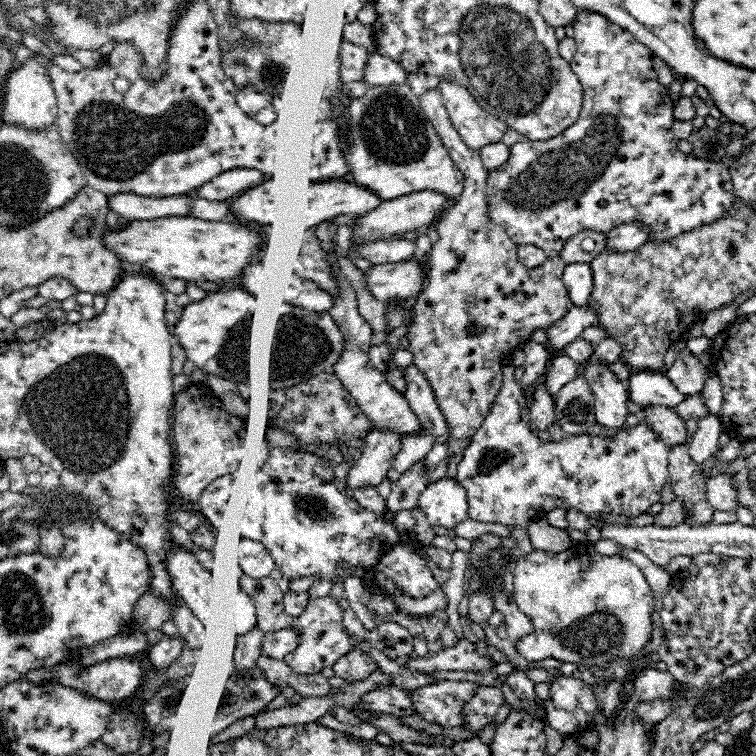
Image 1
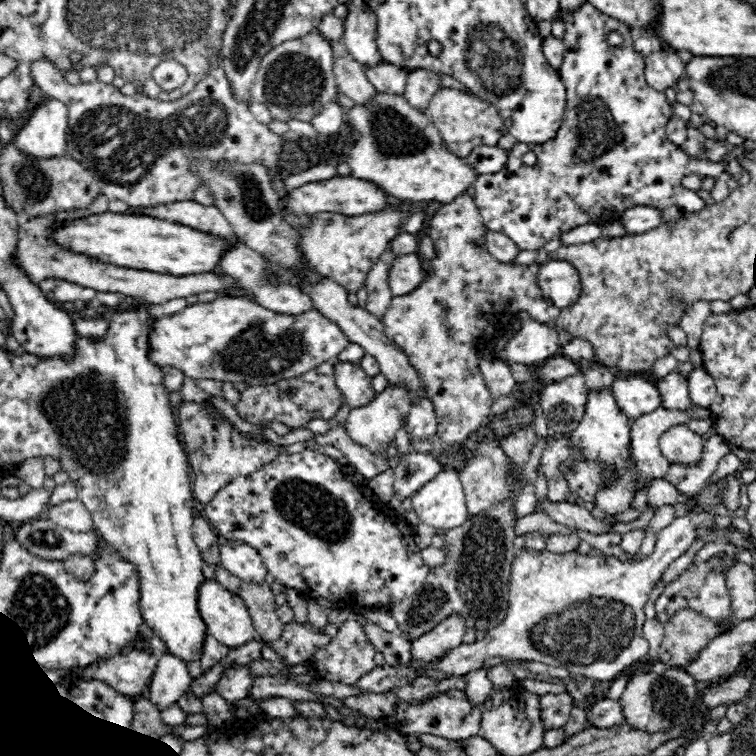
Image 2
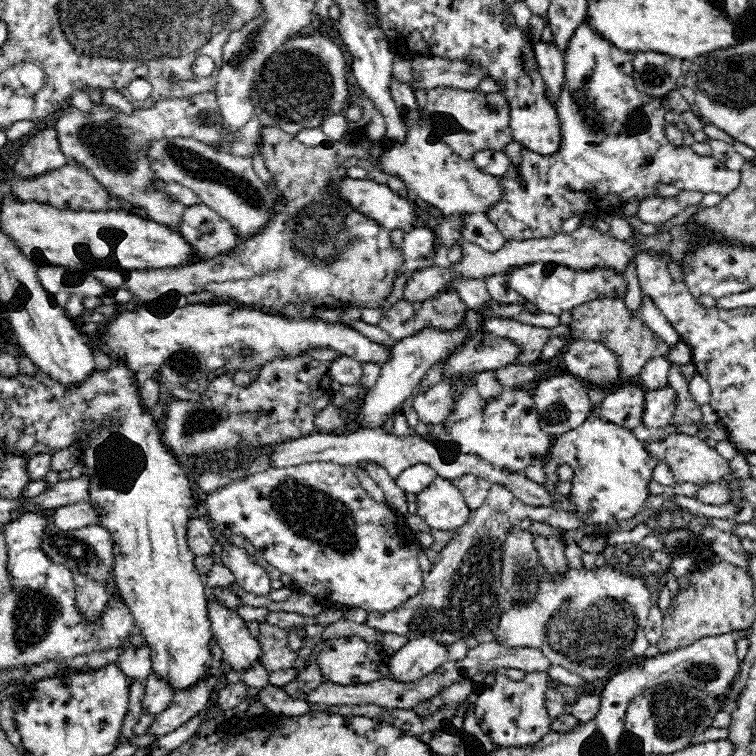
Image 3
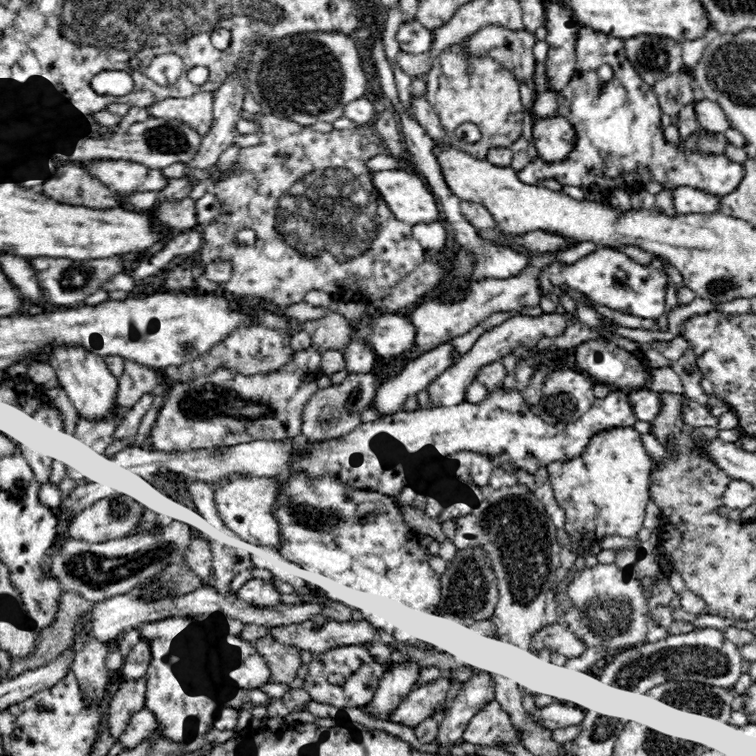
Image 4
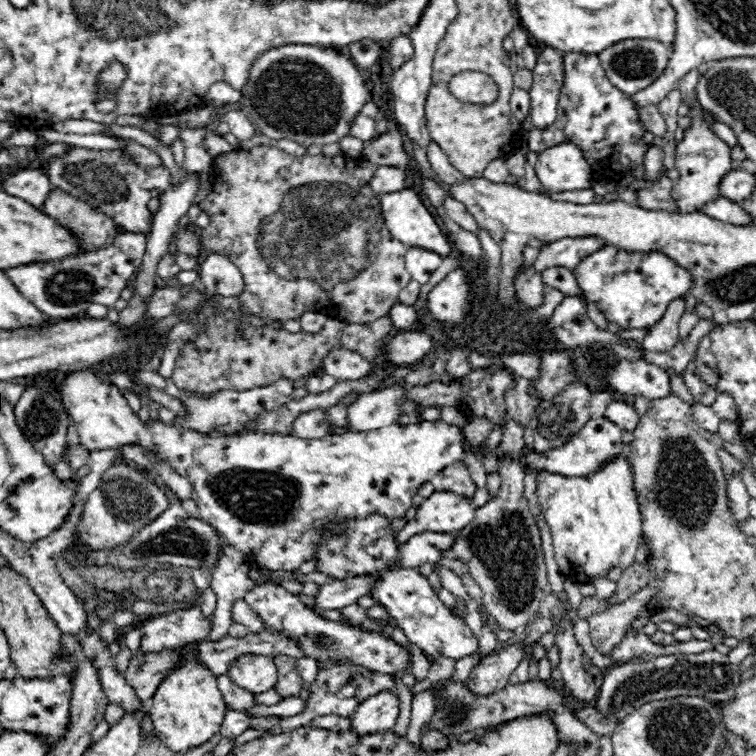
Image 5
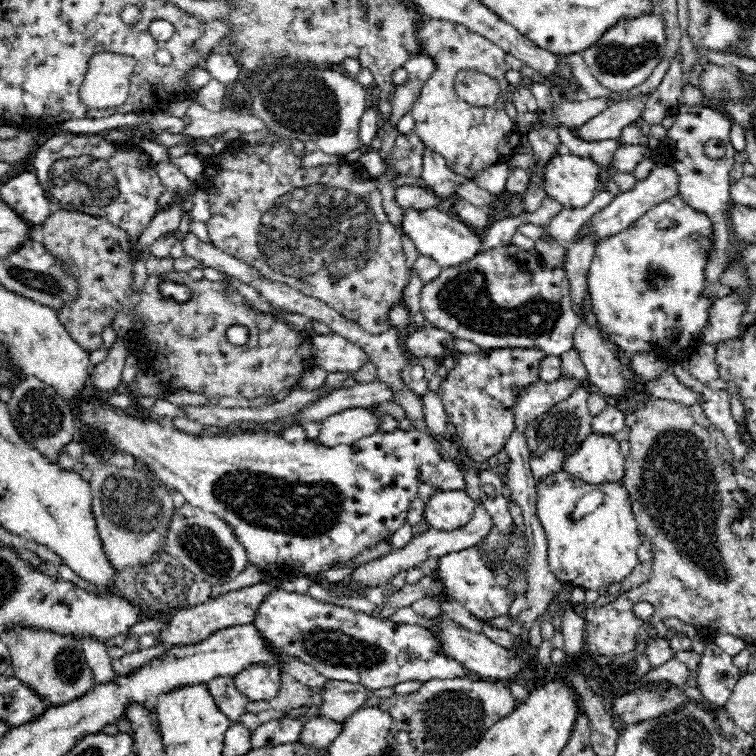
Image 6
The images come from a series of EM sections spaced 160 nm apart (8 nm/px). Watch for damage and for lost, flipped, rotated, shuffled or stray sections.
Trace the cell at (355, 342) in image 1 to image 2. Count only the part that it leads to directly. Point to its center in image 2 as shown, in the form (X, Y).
(356, 386)

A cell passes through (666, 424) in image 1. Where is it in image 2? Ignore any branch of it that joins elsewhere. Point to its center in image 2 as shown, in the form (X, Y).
(680, 446)

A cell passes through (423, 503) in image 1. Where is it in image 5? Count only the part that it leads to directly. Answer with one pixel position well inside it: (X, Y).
(443, 511)

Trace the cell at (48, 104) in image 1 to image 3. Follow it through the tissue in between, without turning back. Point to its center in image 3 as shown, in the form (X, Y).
(41, 155)

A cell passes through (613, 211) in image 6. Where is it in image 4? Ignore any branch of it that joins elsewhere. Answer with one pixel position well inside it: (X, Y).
(436, 322)

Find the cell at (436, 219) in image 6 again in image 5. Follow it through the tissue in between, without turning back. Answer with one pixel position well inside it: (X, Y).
(404, 212)

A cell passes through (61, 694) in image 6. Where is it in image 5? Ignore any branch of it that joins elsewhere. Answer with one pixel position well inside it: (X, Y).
(36, 642)

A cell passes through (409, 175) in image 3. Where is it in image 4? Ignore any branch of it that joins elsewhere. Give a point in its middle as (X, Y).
(722, 259)

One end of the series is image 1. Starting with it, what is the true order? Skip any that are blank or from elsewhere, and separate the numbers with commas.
1, 2, 3, 4, 5, 6

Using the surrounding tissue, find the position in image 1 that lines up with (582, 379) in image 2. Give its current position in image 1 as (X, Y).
(587, 380)

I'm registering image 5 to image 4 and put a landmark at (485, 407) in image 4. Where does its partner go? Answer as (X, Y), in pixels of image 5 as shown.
(479, 421)

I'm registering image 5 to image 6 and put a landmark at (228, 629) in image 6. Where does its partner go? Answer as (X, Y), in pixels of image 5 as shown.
(228, 629)

